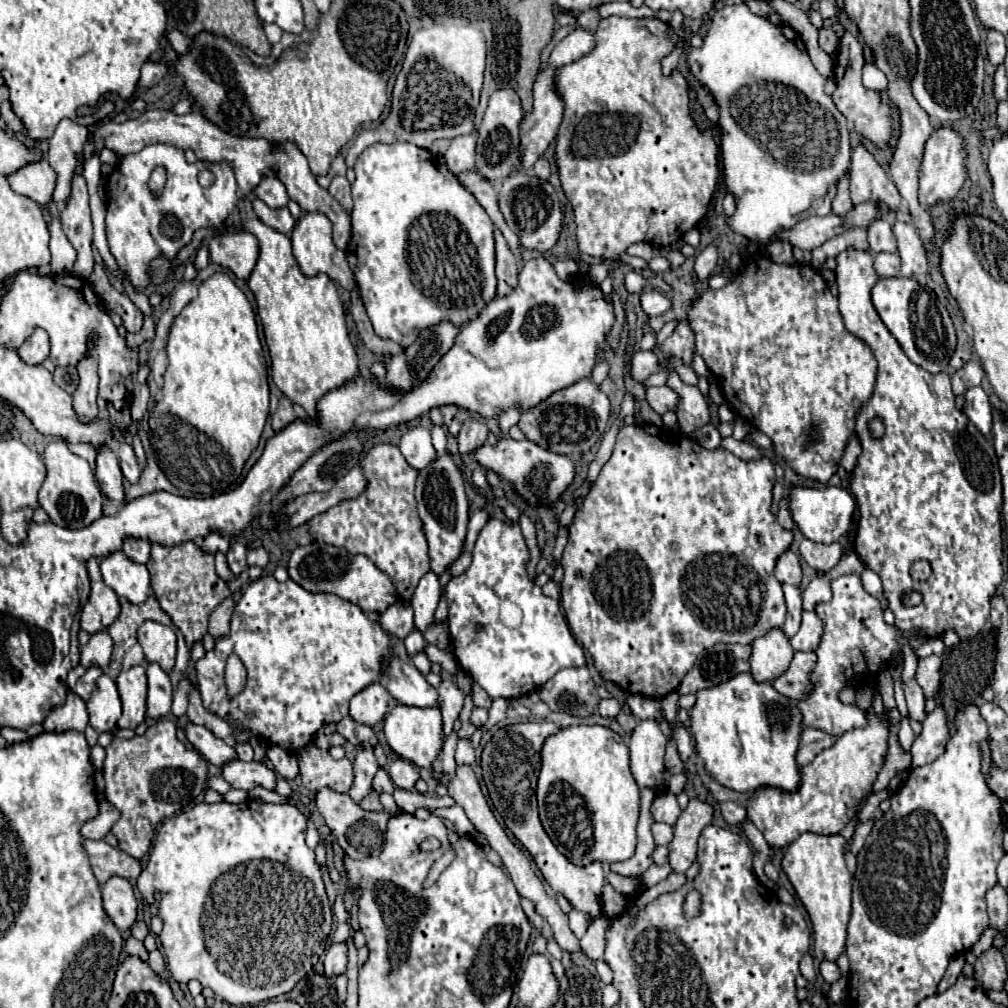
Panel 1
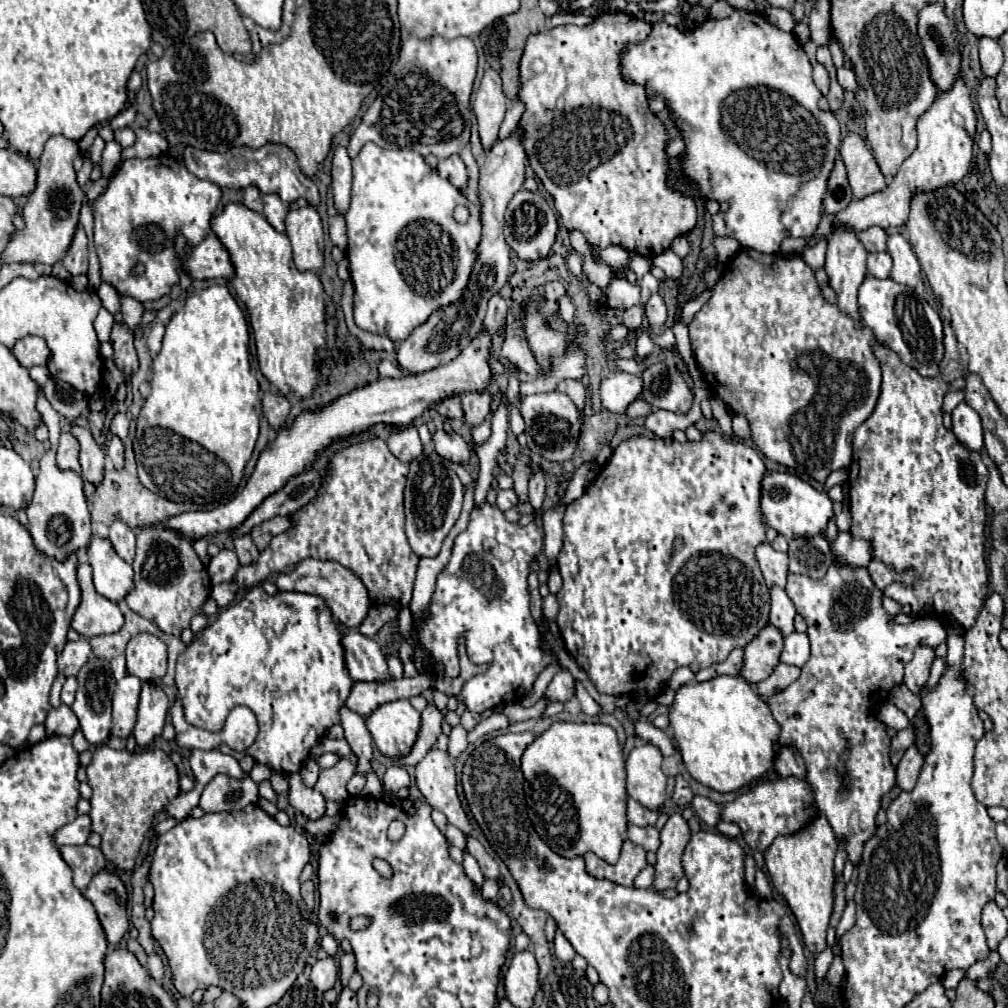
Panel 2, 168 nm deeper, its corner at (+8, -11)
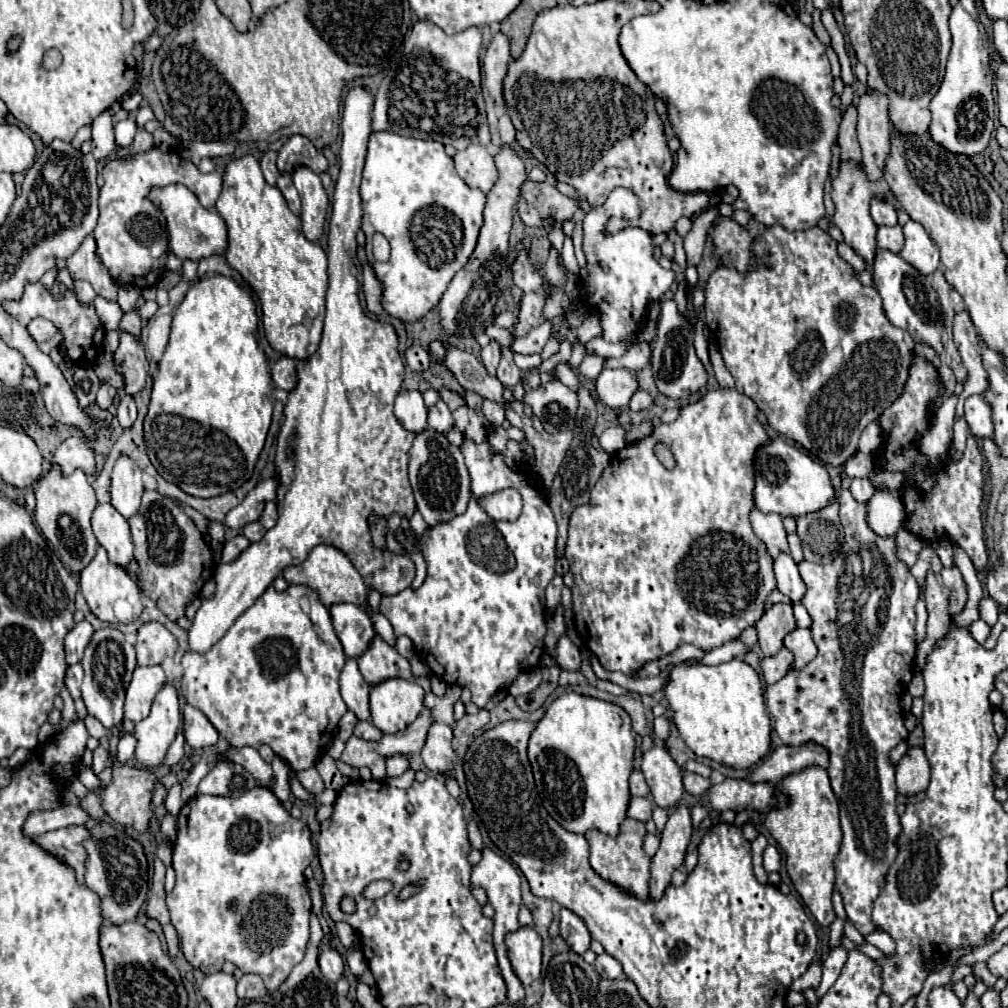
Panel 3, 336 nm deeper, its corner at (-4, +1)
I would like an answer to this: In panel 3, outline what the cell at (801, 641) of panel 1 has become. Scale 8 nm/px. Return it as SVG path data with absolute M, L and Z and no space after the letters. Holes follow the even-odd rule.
M794 629L792 633L786 635L784 647L790 649L796 659L794 659L794 669L804 667L816 657L816 643L812 643L812 631L810 629Z

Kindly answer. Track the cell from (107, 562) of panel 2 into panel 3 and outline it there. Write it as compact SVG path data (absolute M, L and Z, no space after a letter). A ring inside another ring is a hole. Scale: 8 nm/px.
M106 503L96 507L92 529L98 543L108 551L110 563L128 569L134 561L134 543L128 521L110 503Z

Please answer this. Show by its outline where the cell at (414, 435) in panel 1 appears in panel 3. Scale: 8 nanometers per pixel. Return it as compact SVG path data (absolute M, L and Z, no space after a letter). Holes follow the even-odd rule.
M420 391L400 393L396 397L394 415L412 433L420 433L420 431L424 431L424 427L428 427L428 409L424 405Z

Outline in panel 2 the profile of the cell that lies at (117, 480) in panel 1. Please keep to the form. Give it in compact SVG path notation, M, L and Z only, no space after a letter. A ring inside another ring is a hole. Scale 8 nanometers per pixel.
M72 423L72 435L80 443L80 465L82 465L82 479L92 481L94 485L100 483L104 475L104 451L94 441L88 427L82 423Z

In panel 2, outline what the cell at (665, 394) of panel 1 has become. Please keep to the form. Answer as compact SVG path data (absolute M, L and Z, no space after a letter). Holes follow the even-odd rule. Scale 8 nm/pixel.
M636 399L636 401L630 403L628 409L626 409L626 415L628 415L630 419L642 419L642 417L646 417L648 413L650 413L650 407L648 407L648 403L644 403L644 399Z

